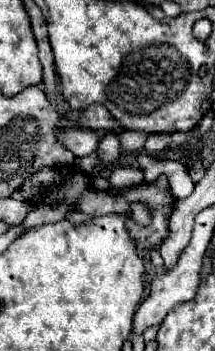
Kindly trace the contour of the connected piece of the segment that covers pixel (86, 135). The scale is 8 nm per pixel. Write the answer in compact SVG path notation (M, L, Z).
M78 127L58 131L58 139L62 141L62 145L66 145L66 149L70 149L74 153L74 157L90 155L98 145L98 137L100 135L96 131L78 129Z

